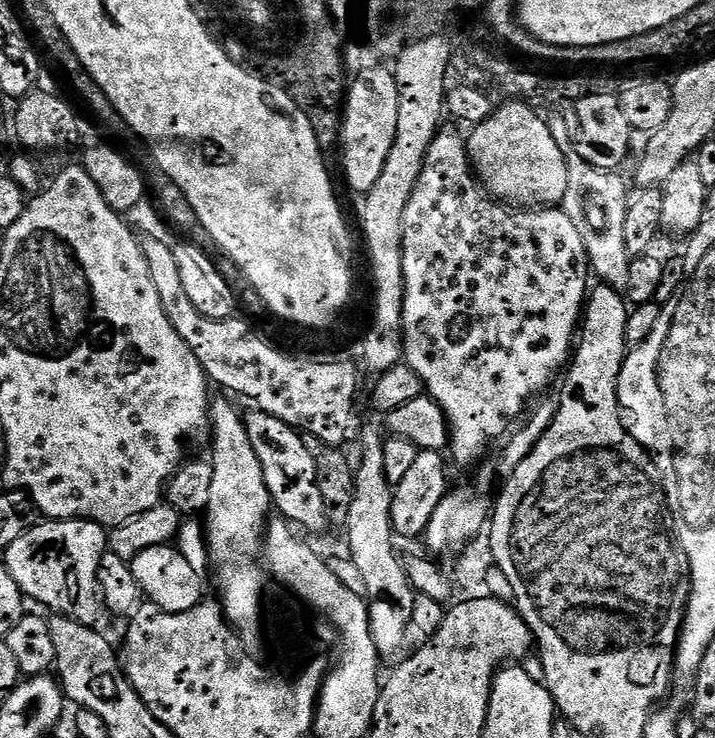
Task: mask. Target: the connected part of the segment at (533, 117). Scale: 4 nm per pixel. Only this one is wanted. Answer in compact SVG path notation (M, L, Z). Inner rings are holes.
M504 102L486 122L475 125L466 140L472 171L481 185L497 201L528 210L559 205L568 185L566 158L550 134L547 119L536 111L531 104Z

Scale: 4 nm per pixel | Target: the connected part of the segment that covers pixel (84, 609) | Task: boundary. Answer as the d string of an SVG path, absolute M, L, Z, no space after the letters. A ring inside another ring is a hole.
M49 520L44 524L33 523L14 546L10 546L2 554L2 562L10 570L10 578L29 601L37 600L44 608L49 608L49 613L58 616L69 616L79 624L95 625L96 619L102 613L102 601L96 587L98 578L98 562L102 562L105 551L108 548L109 533L104 525L96 524L93 520Z

